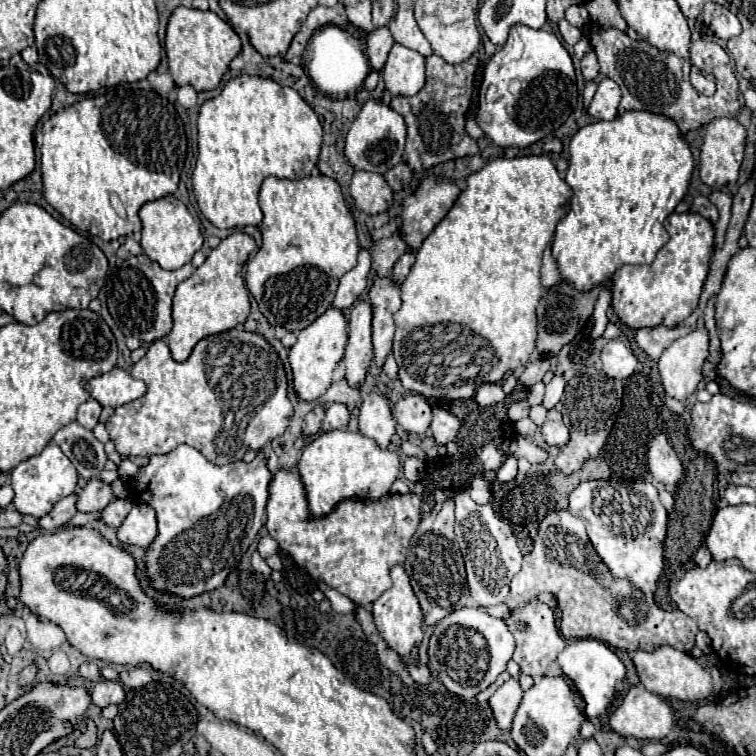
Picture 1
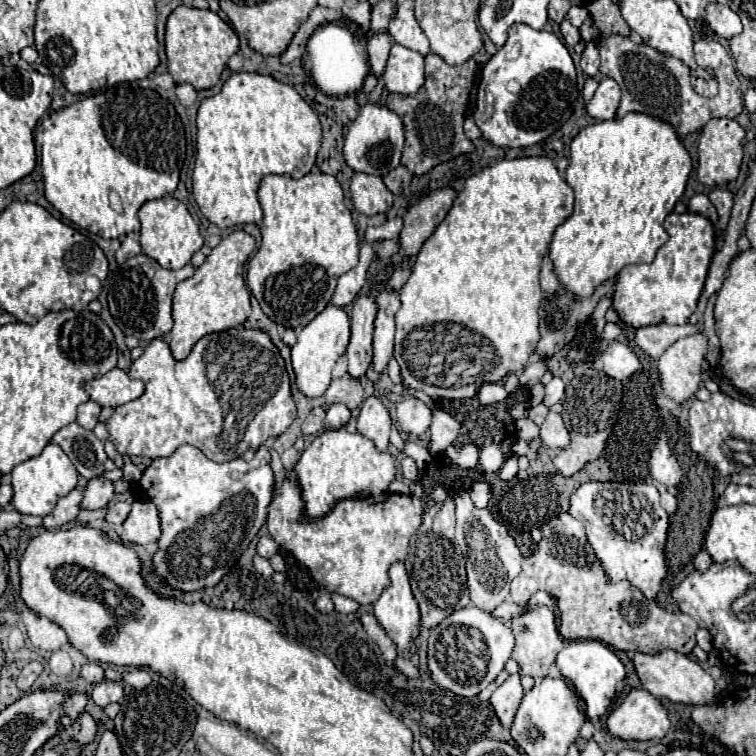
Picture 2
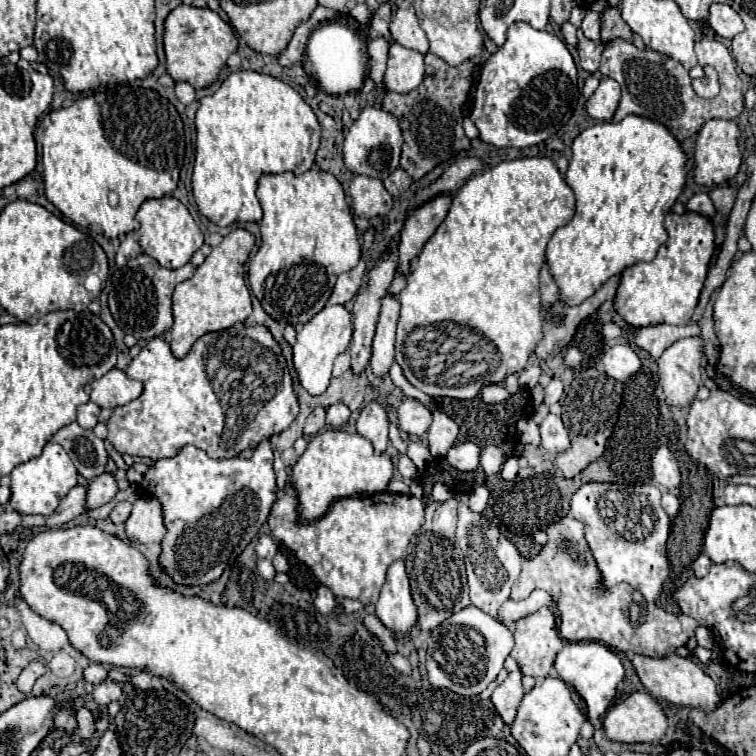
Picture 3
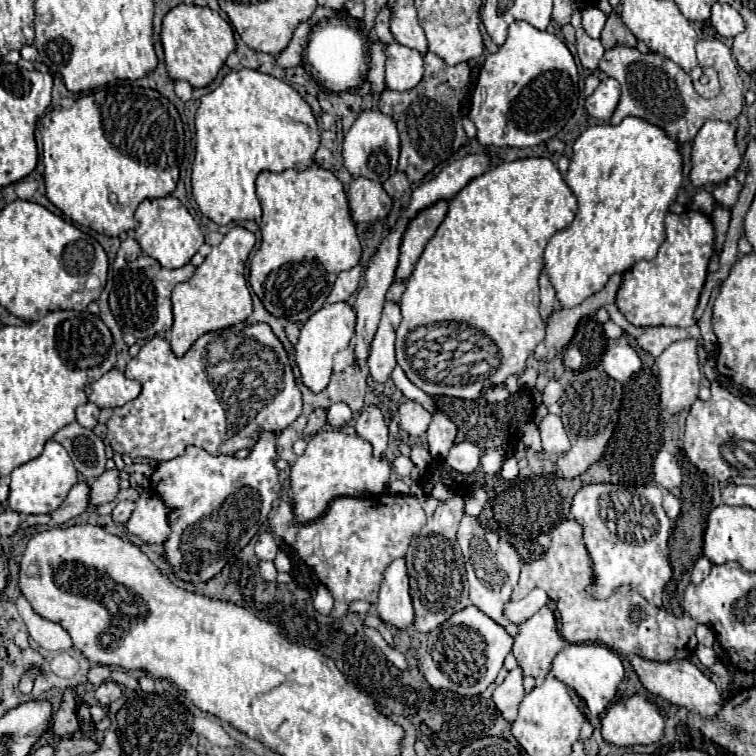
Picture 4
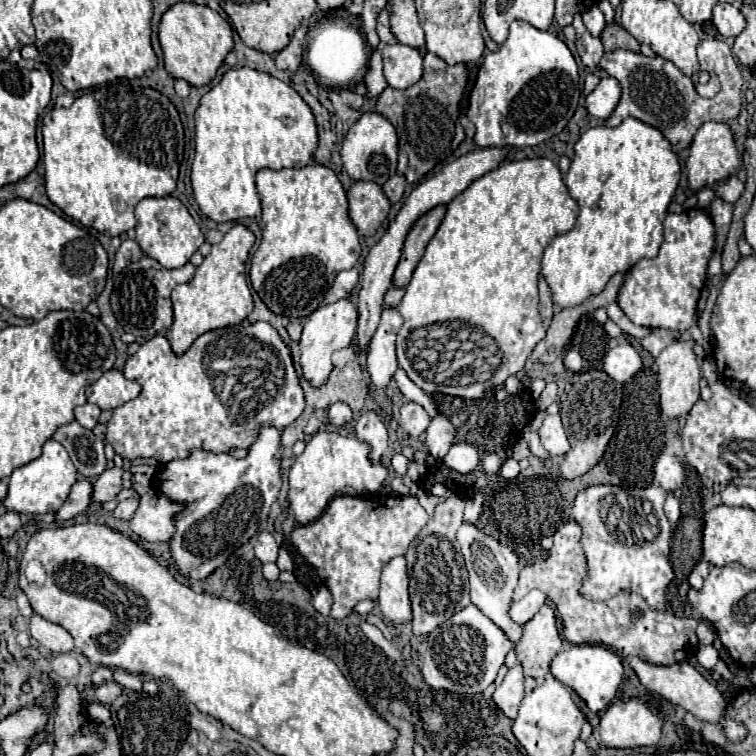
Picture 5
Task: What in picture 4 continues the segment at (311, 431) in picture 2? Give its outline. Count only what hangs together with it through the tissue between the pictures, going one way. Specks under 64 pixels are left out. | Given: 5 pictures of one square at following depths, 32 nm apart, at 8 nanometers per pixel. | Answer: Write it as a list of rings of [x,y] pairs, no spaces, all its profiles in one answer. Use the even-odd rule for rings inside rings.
[[[318,408],[318,410],[314,410],[312,414],[310,414],[310,418],[308,418],[308,424],[306,424],[306,428],[304,428],[304,434],[306,436],[314,436],[318,430],[322,430],[326,426],[326,410],[322,410],[322,408]]]

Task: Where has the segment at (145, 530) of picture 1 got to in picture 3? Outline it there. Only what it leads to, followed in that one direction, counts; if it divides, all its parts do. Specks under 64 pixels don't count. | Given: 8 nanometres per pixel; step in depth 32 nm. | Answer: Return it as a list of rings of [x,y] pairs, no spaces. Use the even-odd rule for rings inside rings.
[[[142,496],[134,502],[134,510],[124,524],[126,536],[140,540],[142,544],[160,542],[166,534],[162,506],[154,496]]]

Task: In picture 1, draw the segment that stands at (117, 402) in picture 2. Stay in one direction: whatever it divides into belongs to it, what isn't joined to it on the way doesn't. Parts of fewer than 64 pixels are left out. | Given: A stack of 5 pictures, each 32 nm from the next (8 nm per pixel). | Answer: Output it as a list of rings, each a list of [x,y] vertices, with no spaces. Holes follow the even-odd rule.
[[[114,368],[102,376],[96,376],[88,382],[90,396],[98,400],[100,406],[118,408],[126,402],[132,402],[146,392],[146,384],[142,380],[132,378],[126,370]]]

